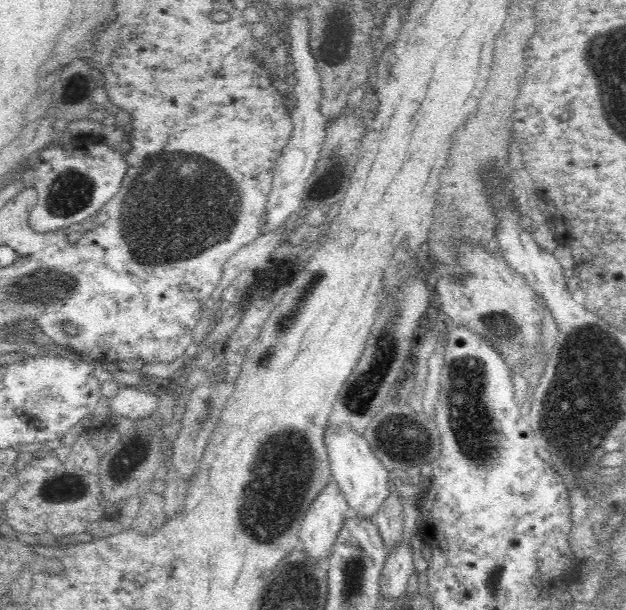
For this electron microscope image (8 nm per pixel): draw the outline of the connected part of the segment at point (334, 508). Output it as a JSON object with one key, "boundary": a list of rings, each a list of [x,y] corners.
{"boundary":[[[325,486],[301,524],[301,540],[307,556],[328,560],[343,521],[350,513],[348,502],[339,486]]]}

